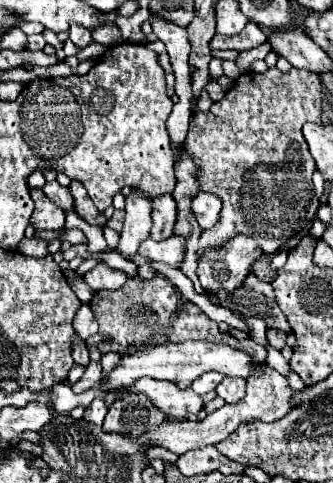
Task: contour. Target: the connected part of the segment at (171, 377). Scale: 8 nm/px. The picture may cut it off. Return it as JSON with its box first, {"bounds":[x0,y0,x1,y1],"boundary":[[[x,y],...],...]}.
{"bounds":[102,340,268,390],"boundary":[[[186,340],[182,344],[160,344],[160,346],[148,346],[144,350],[138,350],[134,354],[122,356],[122,360],[112,368],[112,372],[102,372],[102,390],[114,390],[122,386],[134,384],[138,378],[154,378],[154,380],[168,380],[178,384],[180,388],[190,386],[198,376],[206,372],[220,372],[230,378],[250,378],[252,372],[258,372],[266,368],[268,364],[256,362],[250,354],[236,350],[228,344],[214,344],[214,342],[200,342],[200,340]]]}

